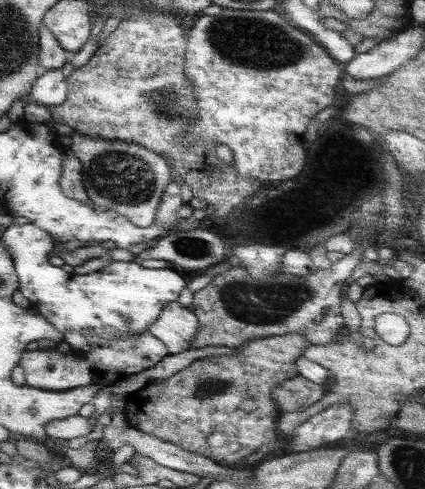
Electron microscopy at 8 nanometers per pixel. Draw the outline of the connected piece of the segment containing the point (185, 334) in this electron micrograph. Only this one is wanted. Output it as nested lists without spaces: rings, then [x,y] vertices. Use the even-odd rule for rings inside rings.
[[[173,301],[163,307],[159,318],[148,328],[148,333],[162,340],[168,354],[174,355],[190,348],[199,327],[194,311]]]

